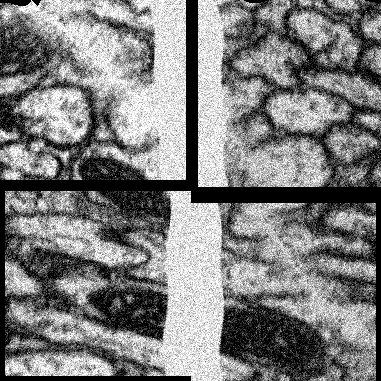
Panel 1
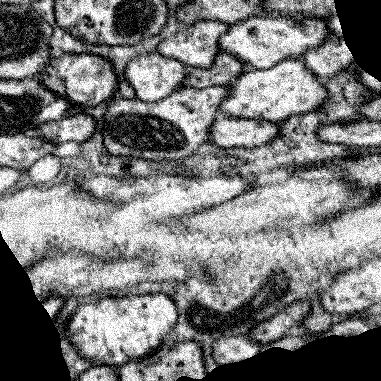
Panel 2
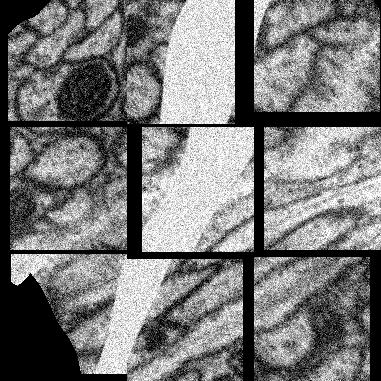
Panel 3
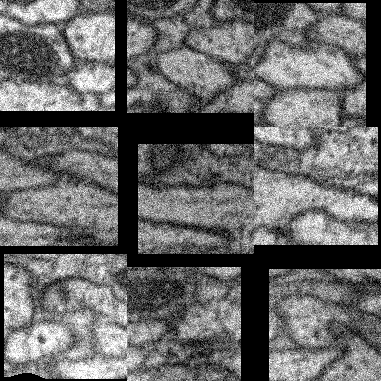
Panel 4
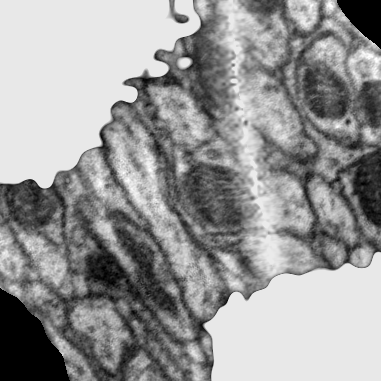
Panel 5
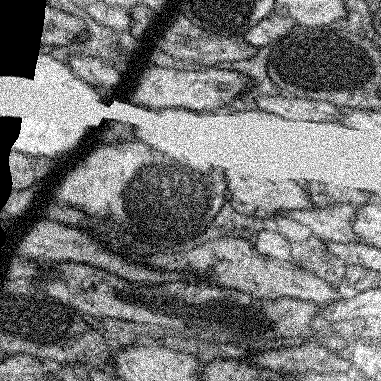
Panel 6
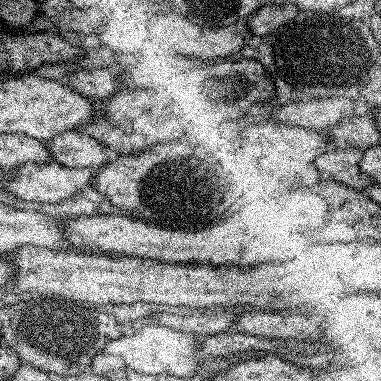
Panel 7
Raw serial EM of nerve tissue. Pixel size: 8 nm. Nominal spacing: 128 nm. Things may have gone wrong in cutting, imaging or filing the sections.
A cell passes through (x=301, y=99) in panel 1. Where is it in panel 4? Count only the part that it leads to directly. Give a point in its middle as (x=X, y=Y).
(x=320, y=67)

